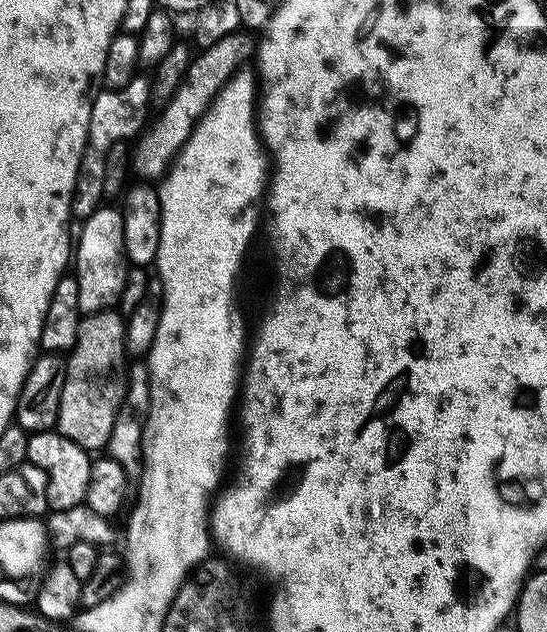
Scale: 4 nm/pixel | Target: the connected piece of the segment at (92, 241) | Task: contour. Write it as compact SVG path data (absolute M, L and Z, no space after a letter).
M102 205L91 217L80 224L81 232L75 235L75 250L71 255L71 271L75 276L75 286L82 316L93 315L96 311L116 308L125 288L127 260L123 245L123 217L115 206Z

